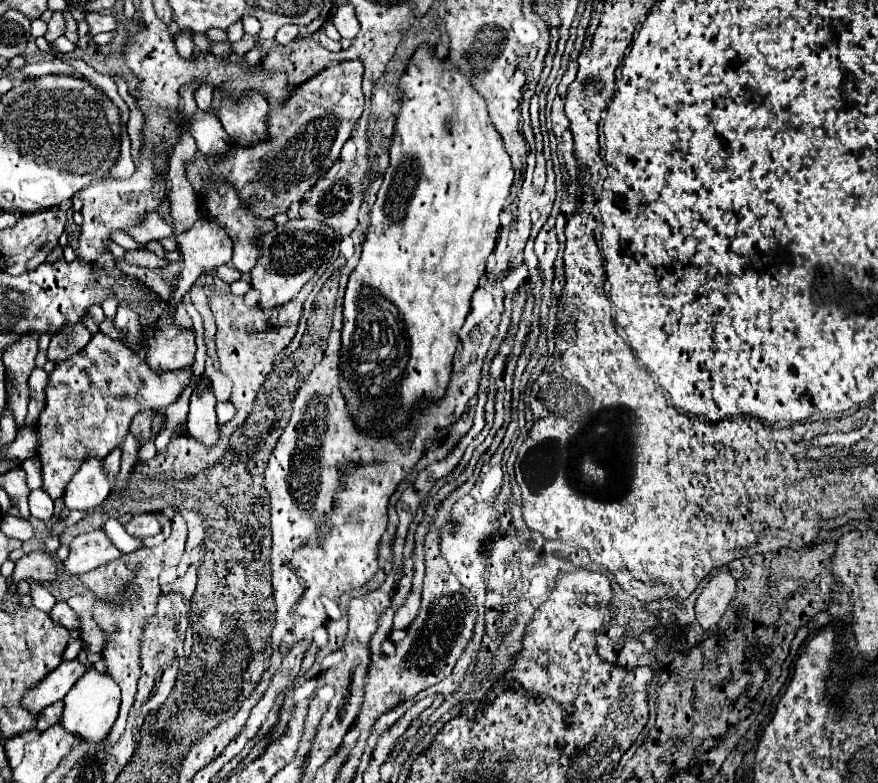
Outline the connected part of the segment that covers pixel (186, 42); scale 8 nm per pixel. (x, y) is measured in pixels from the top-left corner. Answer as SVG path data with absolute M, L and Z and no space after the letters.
M181 30L181 32L175 36L177 50L179 50L181 56L185 56L185 58L191 58L191 56L193 56L193 48L195 48L193 34L195 34L193 30Z

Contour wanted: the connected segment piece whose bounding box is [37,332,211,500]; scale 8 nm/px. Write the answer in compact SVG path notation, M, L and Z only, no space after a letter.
M103 332L95 334L81 352L57 364L49 376L45 388L47 406L37 424L43 490L53 500L63 496L71 476L87 458L101 460L125 440L135 414L143 410L165 410L179 400L189 384L211 388L207 374L195 378L191 368L175 372L151 370L147 362L123 342Z

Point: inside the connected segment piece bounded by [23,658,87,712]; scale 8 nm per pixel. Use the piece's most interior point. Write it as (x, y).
(54, 687)

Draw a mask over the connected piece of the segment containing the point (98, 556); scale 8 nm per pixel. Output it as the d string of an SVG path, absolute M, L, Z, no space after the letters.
M93 530L77 536L69 544L69 550L69 558L65 560L65 570L69 574L85 574L121 556L121 552L111 544L105 530Z

